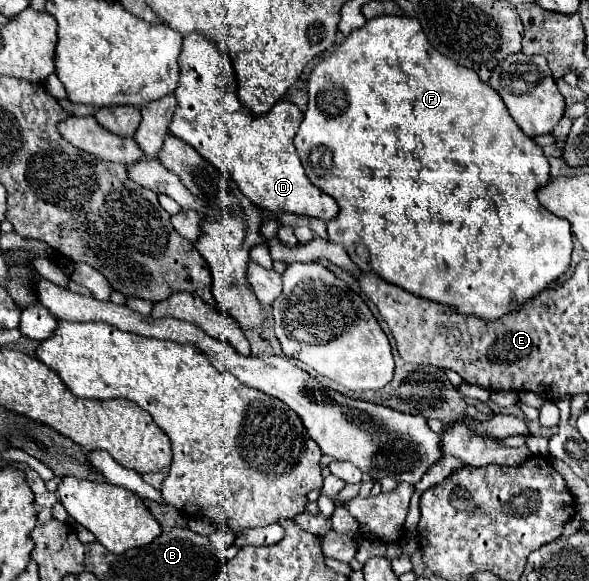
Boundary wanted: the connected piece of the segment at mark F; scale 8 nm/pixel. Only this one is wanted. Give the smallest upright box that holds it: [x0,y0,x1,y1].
[294,16,572,320]

